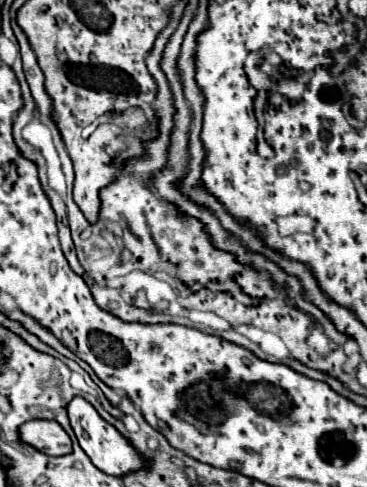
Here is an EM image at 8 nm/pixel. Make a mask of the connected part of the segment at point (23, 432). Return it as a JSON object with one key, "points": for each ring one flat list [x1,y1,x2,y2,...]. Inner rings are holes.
{"points":[[30,420,24,422,18,428,18,436,22,442,34,446,36,450,50,454,50,456,62,456,72,450,68,434,52,420]]}

